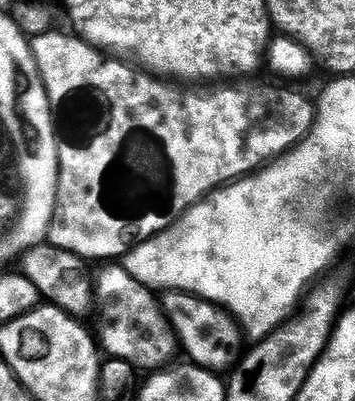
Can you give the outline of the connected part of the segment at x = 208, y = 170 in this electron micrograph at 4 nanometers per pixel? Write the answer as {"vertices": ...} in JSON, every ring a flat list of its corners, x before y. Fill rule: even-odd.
{"vertices":[[57,31,44,32,41,36,32,37,31,40,33,57,37,63,37,69,47,94,49,109,53,115,53,123,57,129,57,157,59,158,57,205,53,211,53,221,49,227,47,240,53,247,67,250,86,261,113,262,116,261,113,260,116,256,124,257,138,241,151,240,165,231,192,204,204,199,216,188,234,180,240,180,242,176,258,171,266,162,272,162,277,157,284,155,304,138,312,125,314,101,300,96,297,92,288,92,285,88,265,88,262,92,240,92,237,88,221,88,218,92,207,93,206,96,200,96,197,92,176,92,175,89,168,88,168,86,173,86,166,83,164,79,146,74,141,70,133,73,134,69,124,59,110,58,101,49,93,47,76,34,64,36,63,33]]}

